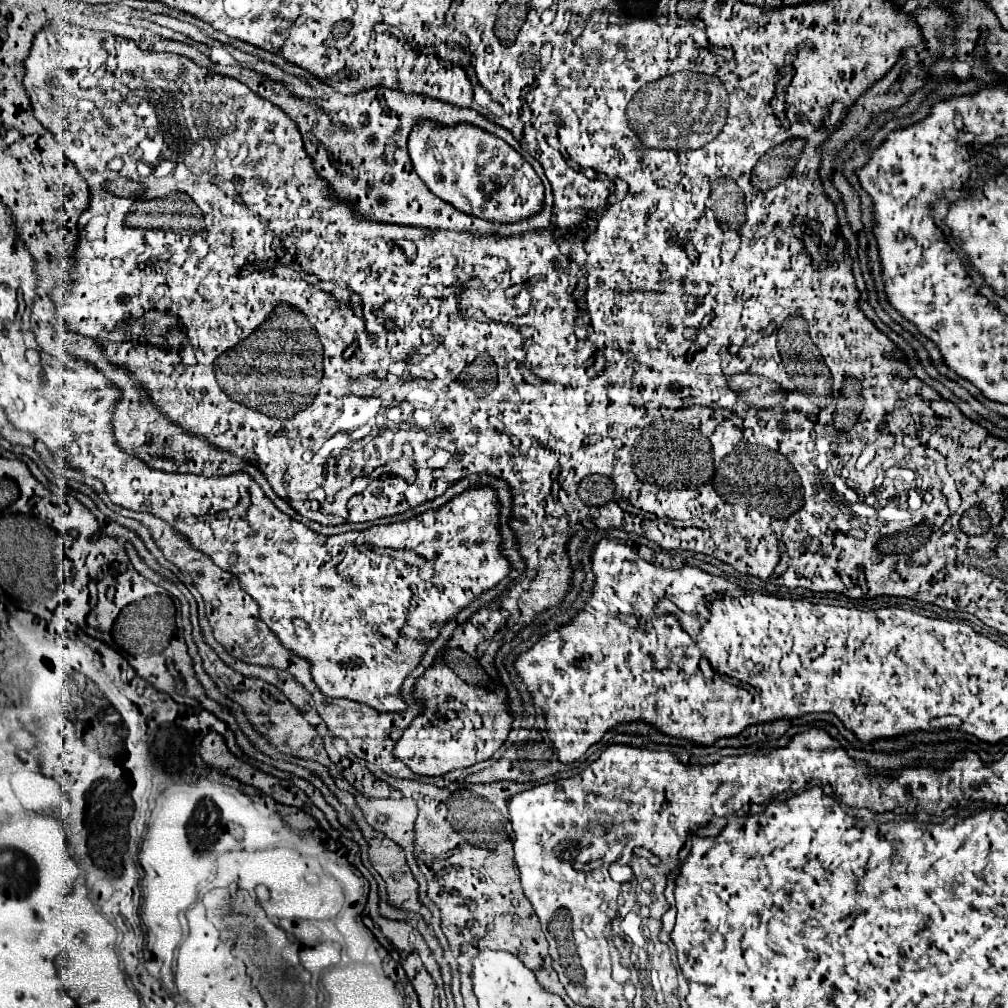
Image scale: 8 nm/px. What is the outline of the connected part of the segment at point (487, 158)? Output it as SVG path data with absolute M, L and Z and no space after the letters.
M433 121L419 123L409 137L409 155L417 175L425 181L425 185L437 197L441 197L443 201L447 201L461 213L471 213L473 217L487 219L493 223L519 223L523 219L529 219L541 213L543 209L545 189L541 179L535 175L533 167L505 141L485 133L483 129L477 129L473 125L443 127Z

